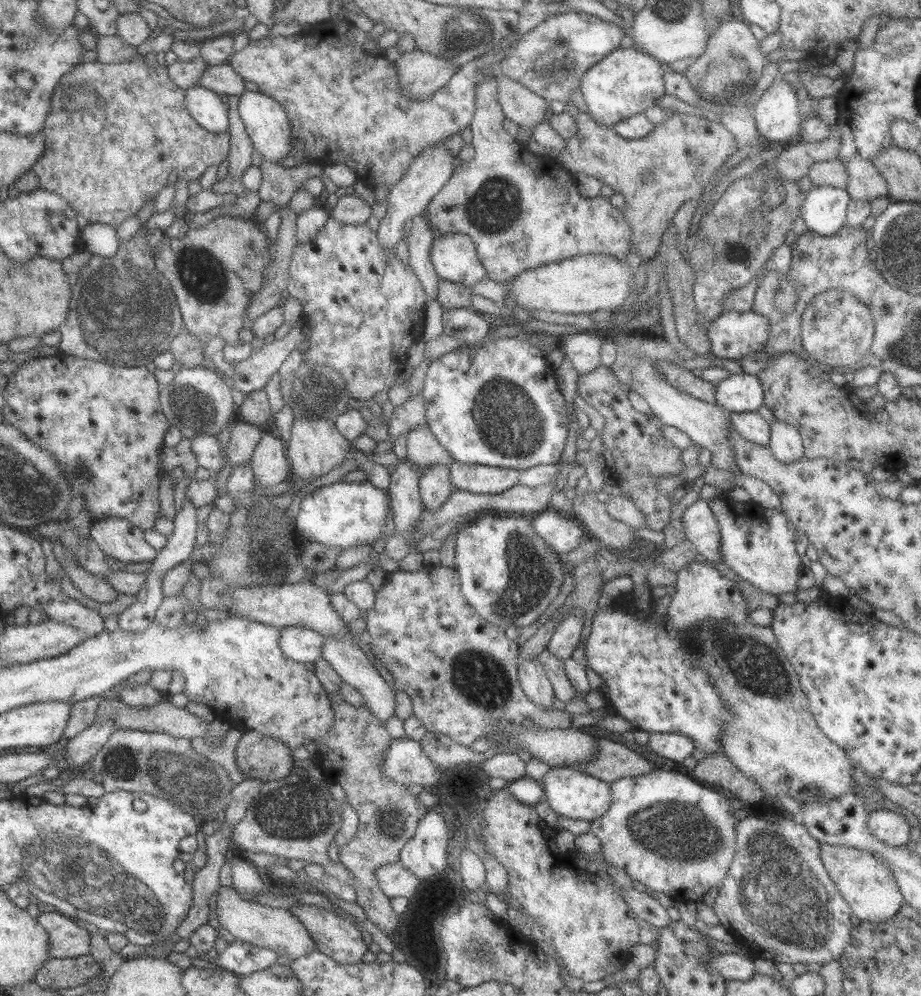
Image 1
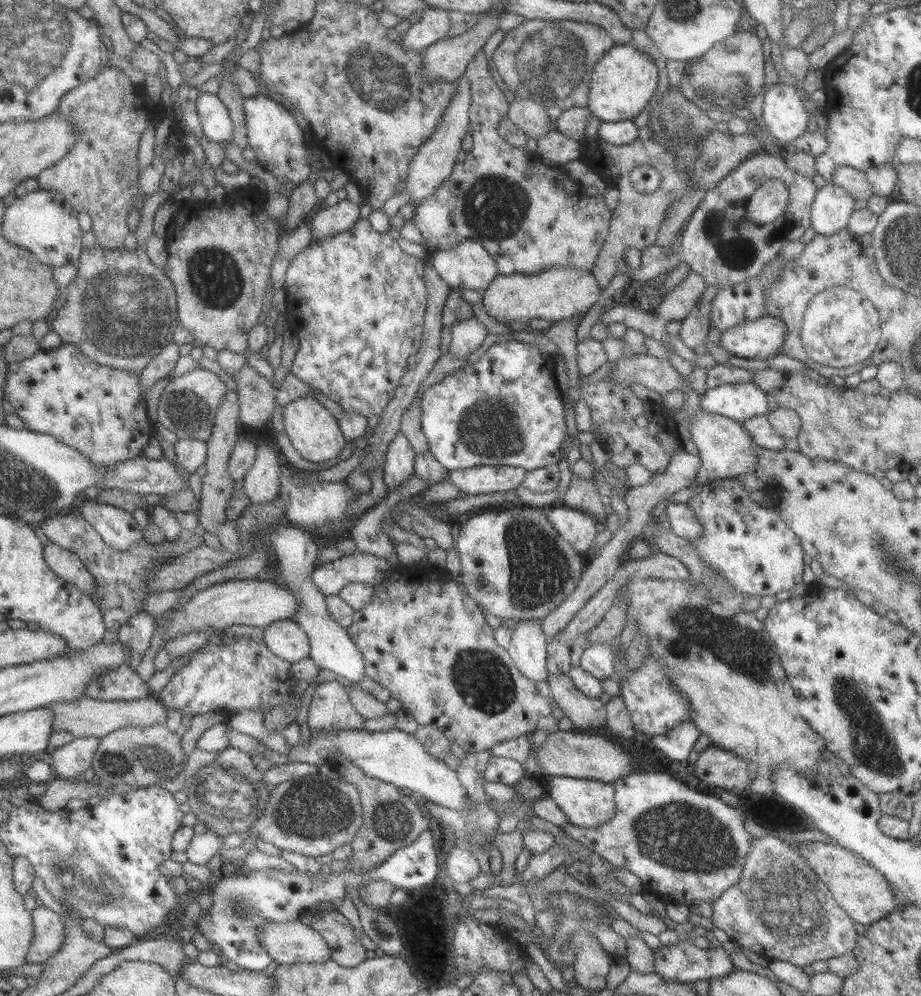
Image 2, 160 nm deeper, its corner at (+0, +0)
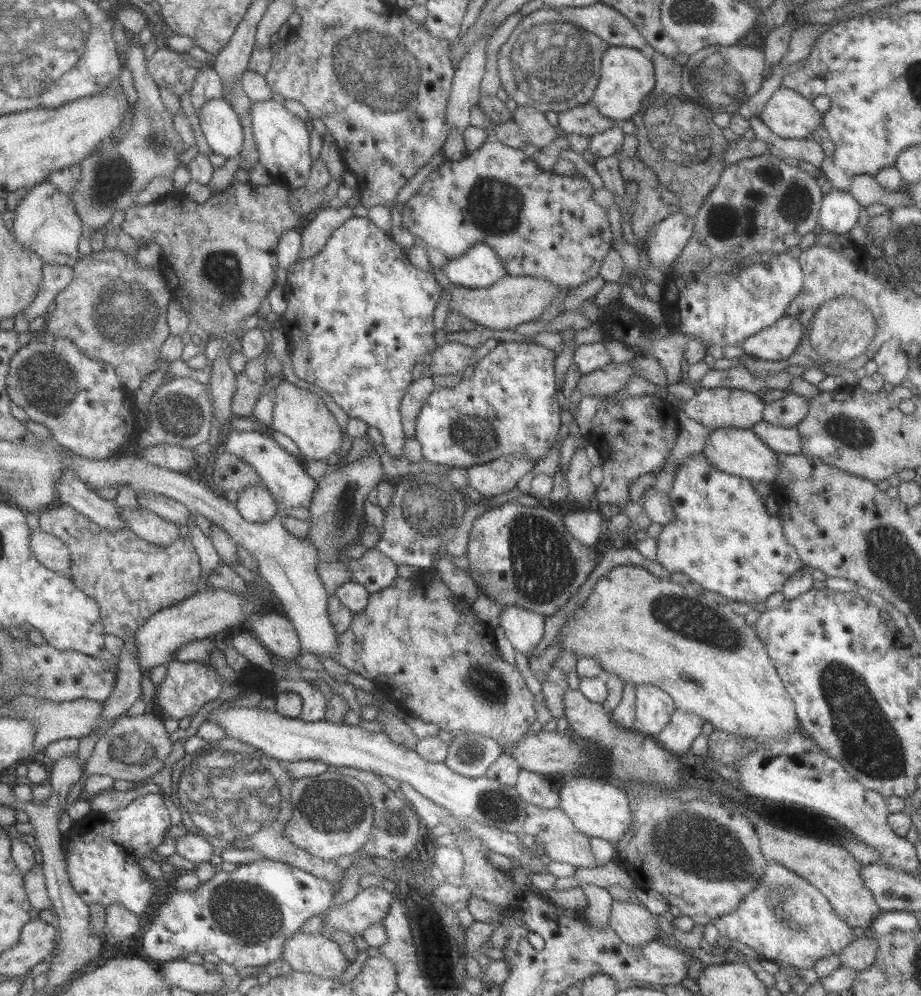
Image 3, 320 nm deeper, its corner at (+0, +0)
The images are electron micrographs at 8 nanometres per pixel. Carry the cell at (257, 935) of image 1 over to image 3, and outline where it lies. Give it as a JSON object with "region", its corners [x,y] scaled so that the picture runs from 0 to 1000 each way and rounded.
{"region":[[[327,934],[307,947],[305,966],[309,973],[353,983],[366,983],[380,968],[363,944],[347,937],[336,939]]]}

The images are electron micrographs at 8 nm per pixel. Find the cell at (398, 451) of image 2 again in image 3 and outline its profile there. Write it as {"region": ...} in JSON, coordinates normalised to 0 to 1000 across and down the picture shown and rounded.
{"region":[[[384,218],[375,221],[369,228],[363,229],[362,233],[354,239],[353,245],[349,251],[332,259],[324,261],[311,269],[311,284],[307,288],[307,297],[311,301],[311,309],[305,317],[304,327],[306,333],[315,347],[315,361],[317,372],[320,378],[331,384],[341,386],[342,391],[347,395],[359,398],[362,404],[371,411],[371,413],[381,420],[394,422],[400,428],[405,428],[415,437],[416,450],[426,459],[436,458],[436,446],[440,436],[436,433],[434,416],[435,399],[440,396],[441,390],[451,379],[448,373],[450,365],[460,363],[463,357],[473,348],[470,328],[470,312],[472,311],[474,301],[478,299],[480,289],[472,282],[468,271],[455,271],[451,269],[443,260],[441,252],[431,246],[421,233],[407,228],[398,218]]]}

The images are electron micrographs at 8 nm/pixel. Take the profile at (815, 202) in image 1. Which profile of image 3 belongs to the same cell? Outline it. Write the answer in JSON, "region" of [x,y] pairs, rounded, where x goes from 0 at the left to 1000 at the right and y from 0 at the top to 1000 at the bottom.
{"region":[[[903,189],[893,197],[888,225],[894,232],[917,235],[931,225],[933,206],[920,192]]]}

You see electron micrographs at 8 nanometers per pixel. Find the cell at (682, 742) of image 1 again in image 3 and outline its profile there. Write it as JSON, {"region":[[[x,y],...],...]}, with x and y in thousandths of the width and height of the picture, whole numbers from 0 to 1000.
{"region":[[[733,712],[724,727],[709,741],[726,755],[739,758],[746,755],[750,745],[761,735],[762,721],[751,715]]]}

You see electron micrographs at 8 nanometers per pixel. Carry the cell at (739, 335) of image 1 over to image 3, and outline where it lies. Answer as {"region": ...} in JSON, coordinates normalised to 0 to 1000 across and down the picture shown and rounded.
{"region":[[[850,317],[837,327],[812,337],[805,345],[805,354],[826,361],[855,360],[868,347],[873,334],[870,324],[861,318]]]}

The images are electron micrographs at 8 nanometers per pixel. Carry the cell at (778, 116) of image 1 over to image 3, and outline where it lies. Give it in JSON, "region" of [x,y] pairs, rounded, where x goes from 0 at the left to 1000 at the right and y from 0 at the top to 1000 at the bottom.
{"region":[[[846,87],[823,117],[839,135],[850,139],[881,139],[893,122],[882,102],[861,90]]]}

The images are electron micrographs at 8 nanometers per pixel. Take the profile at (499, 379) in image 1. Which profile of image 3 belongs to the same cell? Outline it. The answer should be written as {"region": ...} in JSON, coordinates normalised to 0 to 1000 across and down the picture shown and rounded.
{"region":[[[577,342],[540,343],[536,349],[531,351],[526,358],[521,359],[515,365],[515,374],[512,379],[505,382],[501,381],[496,387],[492,388],[492,390],[472,387],[468,396],[466,396],[464,402],[461,402],[459,408],[457,408],[450,426],[450,440],[453,441],[453,444],[457,447],[457,456],[461,468],[469,469],[474,466],[490,466],[492,469],[506,471],[514,467],[524,466],[532,462],[537,462],[539,460],[559,455],[571,458],[572,460],[577,459],[581,464],[588,461],[592,456],[596,454],[598,448],[600,448],[603,436],[607,434],[607,413],[609,409],[605,405],[602,397],[606,391],[603,387],[603,382],[600,381],[600,361],[603,357],[603,352],[596,351],[593,348]]]}

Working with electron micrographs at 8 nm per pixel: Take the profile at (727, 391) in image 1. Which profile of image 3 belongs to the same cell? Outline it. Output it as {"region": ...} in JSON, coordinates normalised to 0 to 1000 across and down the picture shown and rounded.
{"region":[[[759,390],[755,397],[742,406],[740,413],[744,418],[758,424],[769,432],[780,430],[811,430],[827,422],[830,403],[826,403],[820,395],[799,390]]]}

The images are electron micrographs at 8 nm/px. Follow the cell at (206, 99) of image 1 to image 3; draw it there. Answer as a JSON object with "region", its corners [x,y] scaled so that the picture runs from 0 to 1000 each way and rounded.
{"region":[[[242,98],[229,99],[220,103],[214,115],[216,129],[228,151],[245,161],[257,158],[265,135],[258,116],[248,102]]]}

